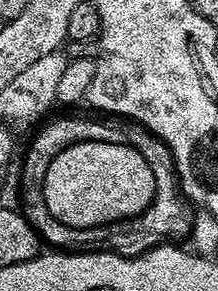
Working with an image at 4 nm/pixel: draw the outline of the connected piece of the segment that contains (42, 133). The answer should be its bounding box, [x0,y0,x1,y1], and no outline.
[20,117,126,251]

